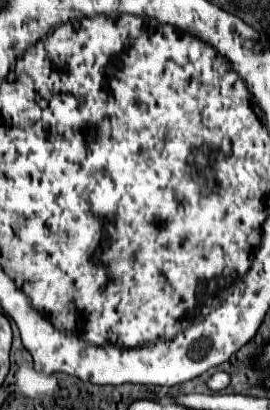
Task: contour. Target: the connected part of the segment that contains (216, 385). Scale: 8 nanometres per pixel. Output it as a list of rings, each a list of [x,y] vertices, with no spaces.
[[[219,371],[219,373],[213,373],[213,375],[211,375],[211,379],[209,379],[207,385],[209,385],[213,391],[221,391],[221,389],[225,389],[225,387],[229,385],[229,381],[231,381],[231,375],[225,373],[225,371]]]

